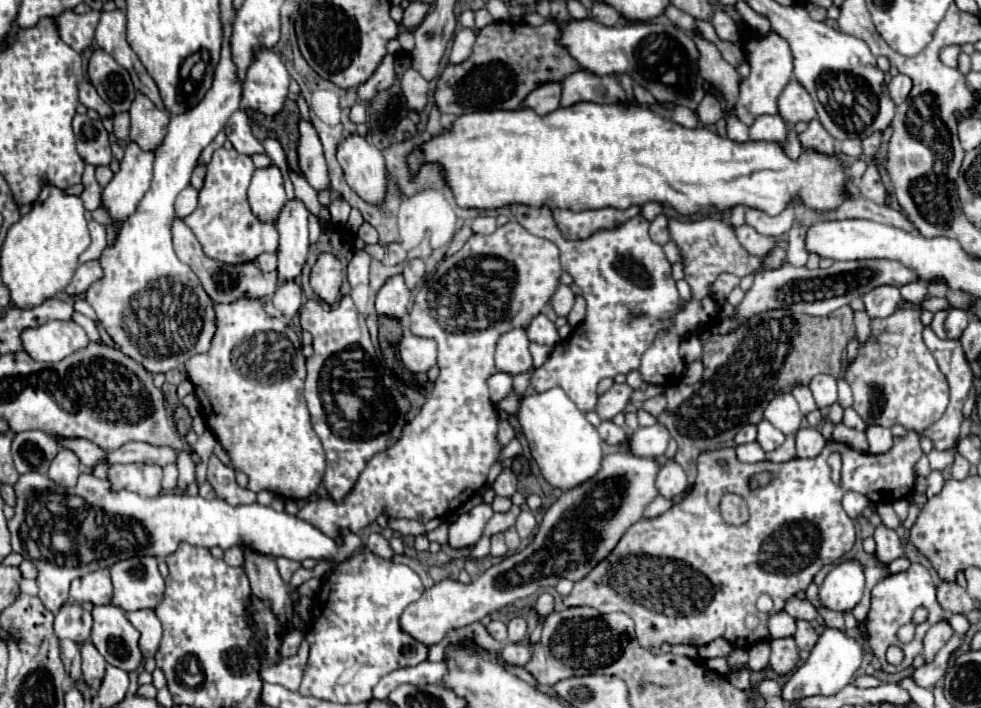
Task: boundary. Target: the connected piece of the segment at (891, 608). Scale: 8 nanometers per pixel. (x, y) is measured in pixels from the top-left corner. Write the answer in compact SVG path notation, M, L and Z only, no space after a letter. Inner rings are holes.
M911 564L911 568L909 568L907 572L889 574L885 580L881 580L881 582L873 588L873 592L871 592L871 612L869 612L867 620L865 620L865 628L867 628L869 646L871 646L871 650L875 652L877 660L881 662L883 672L903 672L903 670L907 670L907 668L911 666L913 658L923 652L923 634L925 634L933 624L937 624L937 622L943 620L943 618L945 618L945 612L941 610L941 606L939 606L939 602L937 602L937 598L935 598L935 586L933 586L933 582L931 582L931 576L929 576L929 572L927 572L921 564ZM917 606L927 606L927 608L929 608L929 618L927 618L925 624L915 626L915 638L913 638L911 642L903 644L903 642L899 642L899 638L897 638L897 630L899 630L901 626L905 626L905 624L911 622L913 610L915 610ZM891 644L899 646L899 648L905 652L905 658L903 658L903 662L901 662L899 666L893 666L893 664L889 664L889 662L885 660L885 650L887 650Z

